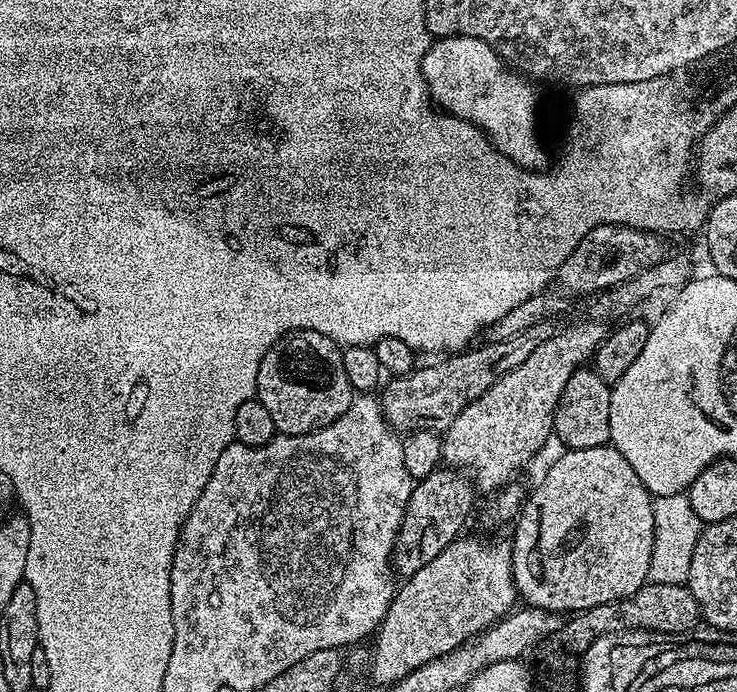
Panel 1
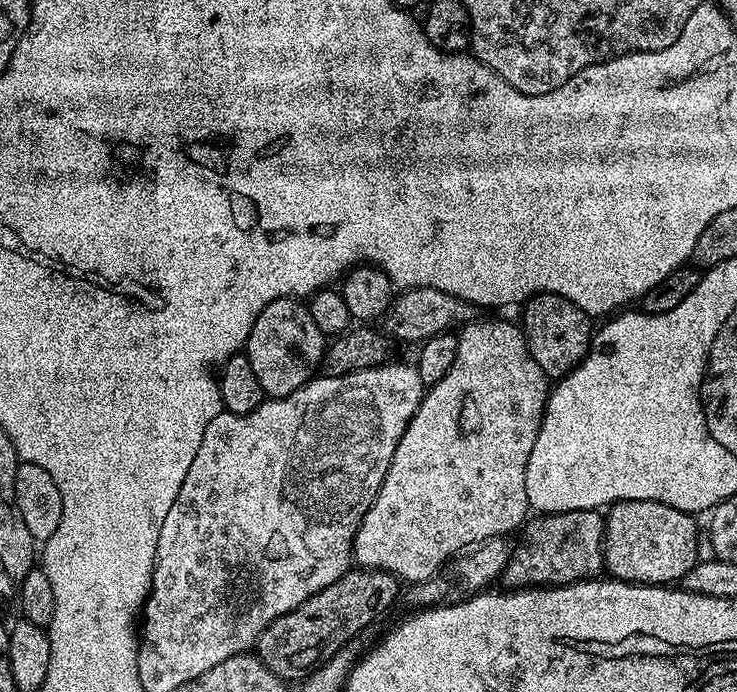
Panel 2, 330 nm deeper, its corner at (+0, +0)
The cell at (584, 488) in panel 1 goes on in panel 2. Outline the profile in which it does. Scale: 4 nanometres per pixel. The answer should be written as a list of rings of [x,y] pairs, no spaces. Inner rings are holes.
[[[623,500],[621,504],[611,505],[604,516],[604,566],[607,575],[614,580],[625,580],[627,584],[675,585],[698,563],[696,520],[695,515],[653,500]]]

